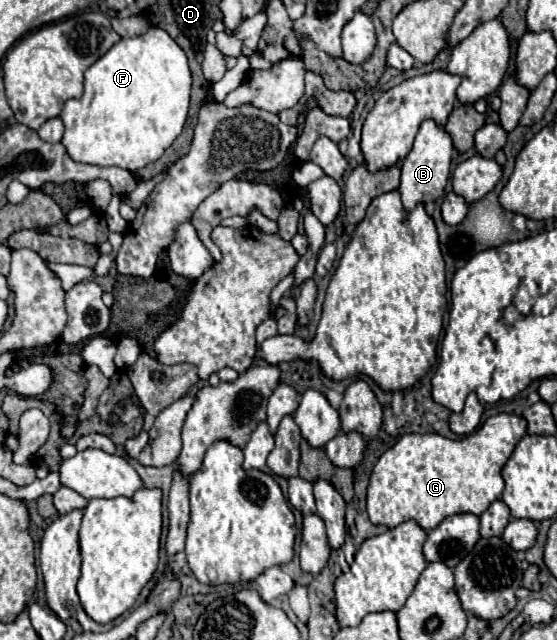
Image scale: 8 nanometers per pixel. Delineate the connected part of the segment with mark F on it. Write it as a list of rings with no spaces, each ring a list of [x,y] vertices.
[[[160,27],[120,39],[84,73],[84,93],[64,103],[62,143],[78,163],[116,165],[136,171],[162,153],[182,133],[188,115],[192,76],[182,47]]]

